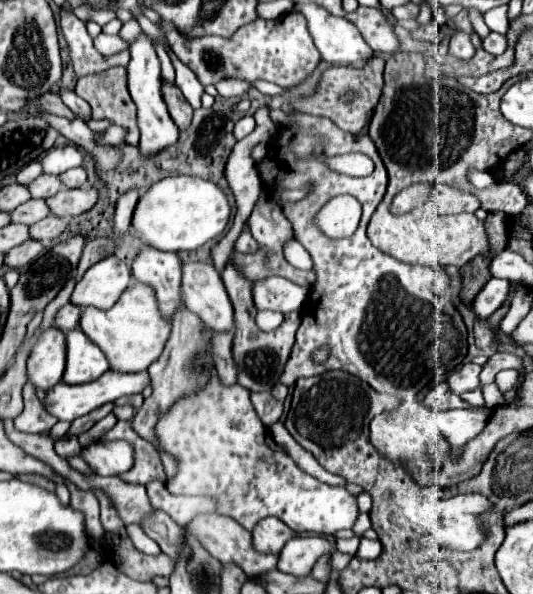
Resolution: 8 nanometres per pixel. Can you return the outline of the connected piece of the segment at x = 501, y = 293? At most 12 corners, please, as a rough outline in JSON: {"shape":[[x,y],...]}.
{"shape":[[491,278],[471,306],[491,316],[509,298],[509,280]]}

